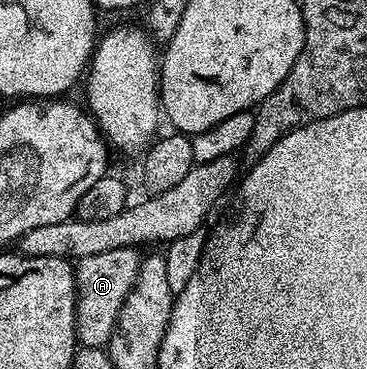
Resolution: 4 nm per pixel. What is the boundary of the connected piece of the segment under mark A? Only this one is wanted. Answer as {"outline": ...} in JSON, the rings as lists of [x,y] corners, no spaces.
{"outline":[[[134,247],[112,249],[87,256],[76,263],[77,275],[77,341],[87,348],[108,347],[117,327],[119,312],[141,271],[142,255]]]}

